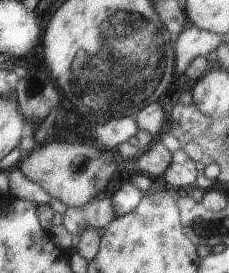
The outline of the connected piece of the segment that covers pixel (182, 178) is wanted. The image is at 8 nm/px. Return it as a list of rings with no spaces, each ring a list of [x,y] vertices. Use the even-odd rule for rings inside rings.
[[[180,148],[173,153],[172,164],[166,170],[164,180],[169,189],[180,193],[197,187],[198,176],[199,170],[196,162]]]

